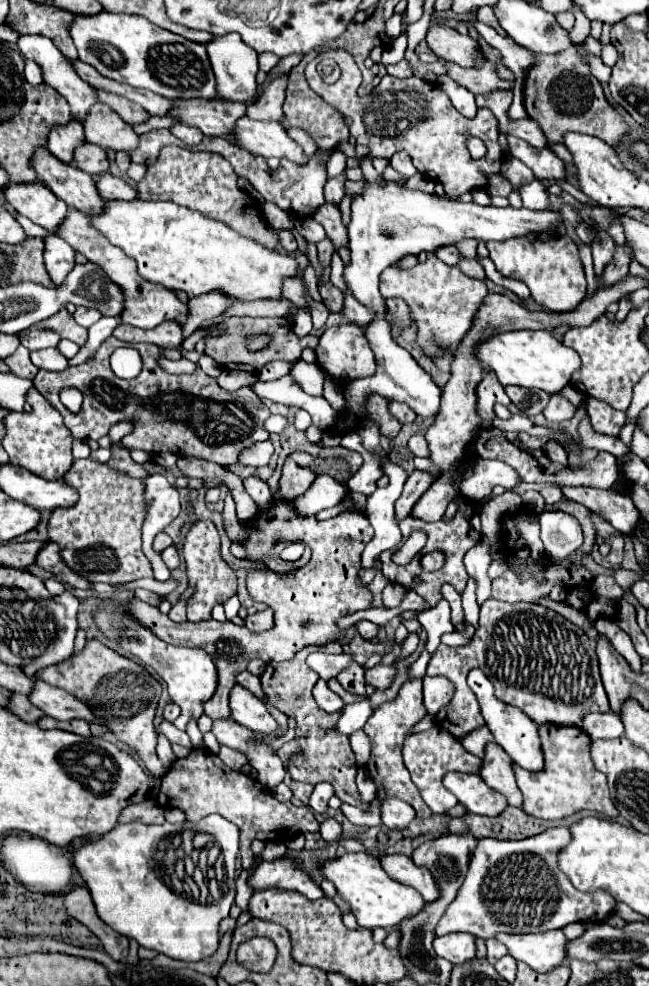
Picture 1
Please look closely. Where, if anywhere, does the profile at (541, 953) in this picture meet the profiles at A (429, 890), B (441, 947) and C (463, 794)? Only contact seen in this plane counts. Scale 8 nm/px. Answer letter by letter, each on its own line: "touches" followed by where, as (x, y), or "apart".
A: apart
B: apart
C: apart

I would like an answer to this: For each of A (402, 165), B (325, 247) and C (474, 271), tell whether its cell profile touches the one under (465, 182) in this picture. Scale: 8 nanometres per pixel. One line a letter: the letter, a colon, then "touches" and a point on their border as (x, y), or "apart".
A: touches (410, 157)
B: apart
C: apart

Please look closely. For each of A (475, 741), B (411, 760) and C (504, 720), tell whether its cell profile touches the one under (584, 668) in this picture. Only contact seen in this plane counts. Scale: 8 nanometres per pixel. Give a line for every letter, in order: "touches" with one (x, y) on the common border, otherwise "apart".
A: touches (471, 731)
B: touches (447, 731)
C: touches (494, 695)

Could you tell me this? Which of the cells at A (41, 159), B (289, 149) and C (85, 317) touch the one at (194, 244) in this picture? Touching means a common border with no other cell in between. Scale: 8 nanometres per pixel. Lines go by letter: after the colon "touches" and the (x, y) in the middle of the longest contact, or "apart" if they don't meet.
A: touches (97, 211)
B: apart
C: apart

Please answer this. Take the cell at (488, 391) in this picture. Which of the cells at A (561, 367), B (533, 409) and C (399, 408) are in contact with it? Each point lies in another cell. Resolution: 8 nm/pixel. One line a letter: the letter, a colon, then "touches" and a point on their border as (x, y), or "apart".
A: touches (496, 377)
B: touches (507, 395)
C: apart

